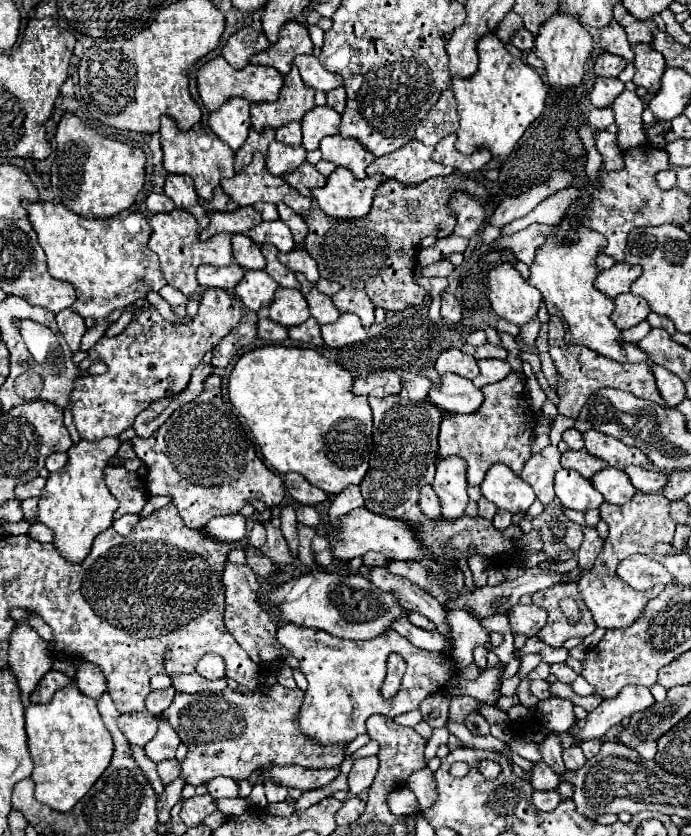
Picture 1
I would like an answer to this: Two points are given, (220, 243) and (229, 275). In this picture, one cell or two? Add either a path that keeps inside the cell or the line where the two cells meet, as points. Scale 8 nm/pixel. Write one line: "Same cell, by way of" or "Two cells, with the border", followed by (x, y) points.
Two cells, with the border (200, 291), (199, 284), (196, 278), (196, 270), (202, 264), (224, 267), (235, 263)

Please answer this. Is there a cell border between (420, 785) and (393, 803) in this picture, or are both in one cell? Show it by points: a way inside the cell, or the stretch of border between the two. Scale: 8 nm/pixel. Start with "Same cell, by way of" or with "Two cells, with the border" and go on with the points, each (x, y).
Two cells, with the border (404, 785), (406, 788), (412, 790), (412, 792), (416, 795), (416, 798), (418, 799), (418, 804), (420, 805), (420, 812)

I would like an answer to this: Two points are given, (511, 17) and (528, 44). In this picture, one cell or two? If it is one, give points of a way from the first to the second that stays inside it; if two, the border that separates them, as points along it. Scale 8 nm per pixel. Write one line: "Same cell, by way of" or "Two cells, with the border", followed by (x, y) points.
Two cells, with the border (511, 42), (511, 37), (514, 35), (514, 32), (516, 32), (516, 30), (520, 30), (520, 28), (523, 27)

